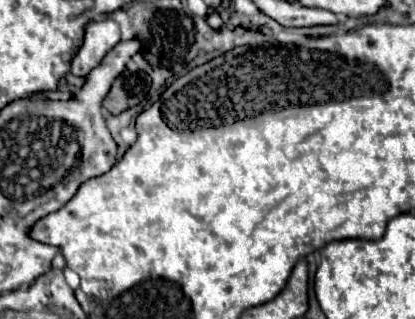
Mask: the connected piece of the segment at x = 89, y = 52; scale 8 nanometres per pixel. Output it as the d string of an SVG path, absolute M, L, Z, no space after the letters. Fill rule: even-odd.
M113 18L93 20L85 26L85 40L77 56L71 62L71 72L75 76L87 76L103 56L121 42L121 28Z

